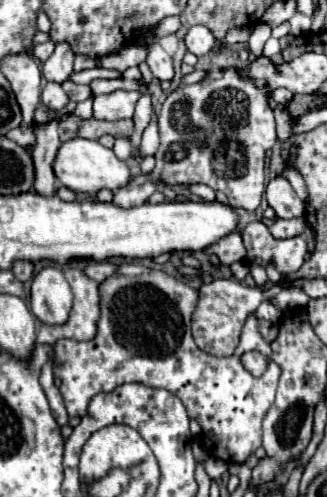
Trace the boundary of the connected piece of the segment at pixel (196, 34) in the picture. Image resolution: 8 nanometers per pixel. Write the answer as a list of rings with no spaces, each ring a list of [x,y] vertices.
[[[192,26],[188,30],[184,42],[186,42],[188,52],[192,52],[200,58],[212,50],[212,46],[216,44],[216,38],[212,36],[212,32],[206,26]]]

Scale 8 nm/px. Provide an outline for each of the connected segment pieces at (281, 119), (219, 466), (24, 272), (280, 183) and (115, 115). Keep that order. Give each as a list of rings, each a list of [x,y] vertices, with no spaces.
[[[286,104],[284,106],[276,106],[274,108],[274,116],[276,116],[276,128],[278,128],[278,138],[280,142],[284,138],[288,138],[288,134],[292,134],[290,130],[290,114],[286,110]]]
[[[208,458],[204,462],[206,466],[206,472],[210,478],[220,478],[220,474],[224,474],[228,470],[228,464],[224,460],[218,460],[218,458]]]
[[[16,260],[16,262],[12,264],[12,272],[14,272],[14,276],[16,276],[16,278],[20,278],[22,282],[26,282],[26,280],[30,280],[30,278],[32,278],[34,264],[32,264],[32,262],[28,262],[28,260]]]
[[[276,176],[266,186],[268,206],[274,208],[276,218],[300,218],[304,214],[304,202],[296,196],[290,182]]]
[[[116,90],[106,96],[96,96],[94,98],[94,118],[98,120],[132,118],[138,98],[140,98],[140,92],[124,92],[124,90]]]

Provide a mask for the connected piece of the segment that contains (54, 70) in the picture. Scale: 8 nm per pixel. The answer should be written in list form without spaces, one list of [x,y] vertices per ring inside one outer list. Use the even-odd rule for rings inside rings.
[[[58,42],[54,54],[42,64],[42,74],[46,80],[64,82],[68,80],[74,64],[74,52],[68,42]]]

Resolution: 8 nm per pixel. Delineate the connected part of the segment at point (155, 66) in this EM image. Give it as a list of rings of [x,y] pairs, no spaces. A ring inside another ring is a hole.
[[[152,40],[152,42],[148,44],[146,64],[150,66],[152,74],[154,74],[158,80],[172,80],[172,76],[174,76],[172,56],[162,50],[162,46],[158,44],[158,40]]]

